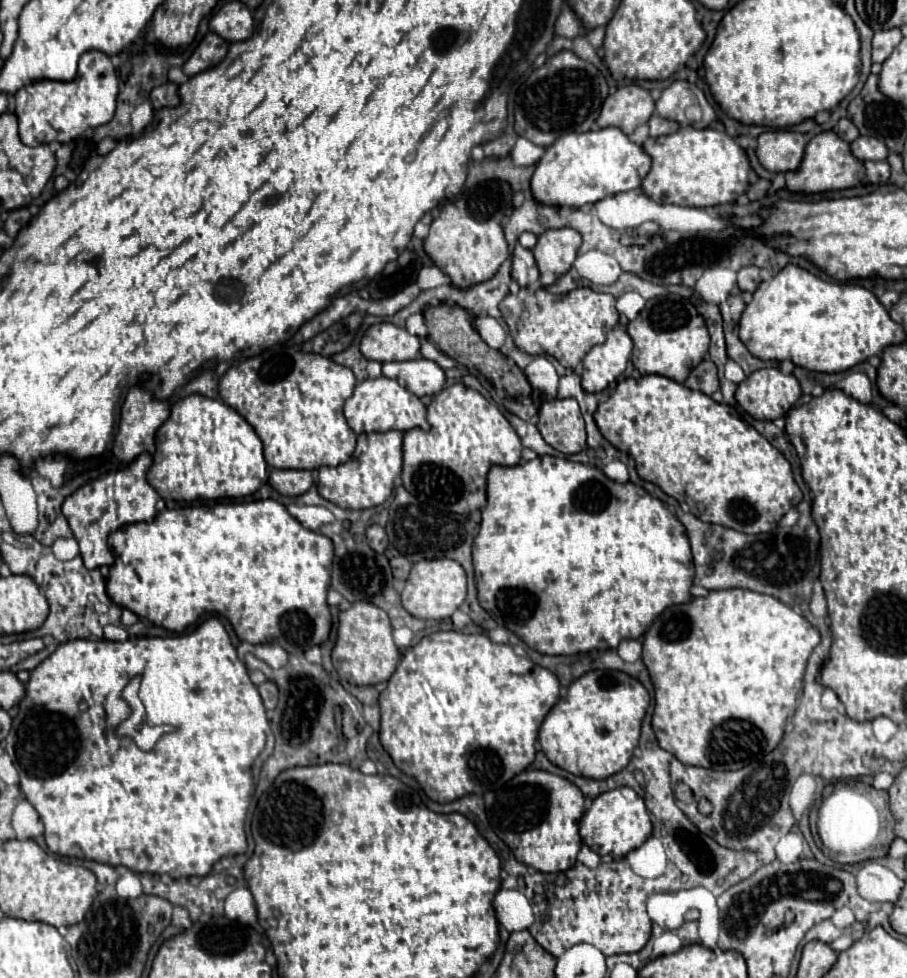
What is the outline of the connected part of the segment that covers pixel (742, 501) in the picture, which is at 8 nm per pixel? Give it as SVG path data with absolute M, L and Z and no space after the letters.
M648 374L638 380L620 380L614 394L598 404L594 420L612 446L634 458L636 472L642 480L656 484L678 502L686 502L702 522L728 526L744 534L770 532L778 526L780 518L802 500L788 460L762 434L732 416L726 404L718 404L710 396L690 390L670 378Z

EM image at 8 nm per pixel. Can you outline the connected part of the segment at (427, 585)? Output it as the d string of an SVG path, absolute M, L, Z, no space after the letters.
M450 558L416 562L410 570L410 576L406 580L400 598L402 598L402 606L416 618L422 620L450 618L466 598L466 574L462 566Z

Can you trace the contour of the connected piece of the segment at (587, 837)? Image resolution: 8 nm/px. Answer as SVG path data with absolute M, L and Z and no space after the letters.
M618 786L614 790L602 792L592 800L592 806L584 812L580 820L580 836L582 842L588 844L598 856L624 858L628 852L642 846L652 834L652 822L644 800L628 786Z

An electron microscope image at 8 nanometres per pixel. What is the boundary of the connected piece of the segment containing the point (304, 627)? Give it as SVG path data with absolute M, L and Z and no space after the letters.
M258 500L258 502L212 502L212 504L204 504L204 506L188 506L182 510L164 510L158 512L154 516L152 522L136 522L136 524L126 524L120 526L116 532L110 534L108 544L114 552L114 564L110 566L110 576L106 580L106 592L112 598L112 602L116 602L122 608L132 610L134 614L138 614L140 618L150 620L156 626L162 626L166 630L172 632L182 632L186 630L190 624L194 624L204 612L218 612L230 620L230 624L234 626L234 632L240 640L246 640L250 644L264 644L264 642L272 642L282 646L288 654L304 654L306 648L322 644L332 628L332 618L330 618L330 610L326 604L326 590L330 584L330 570L332 570L332 556L334 556L334 546L330 542L330 538L326 538L320 532L312 532L308 528L304 528L296 518L292 518L288 514L288 510L276 502L276 500Z

